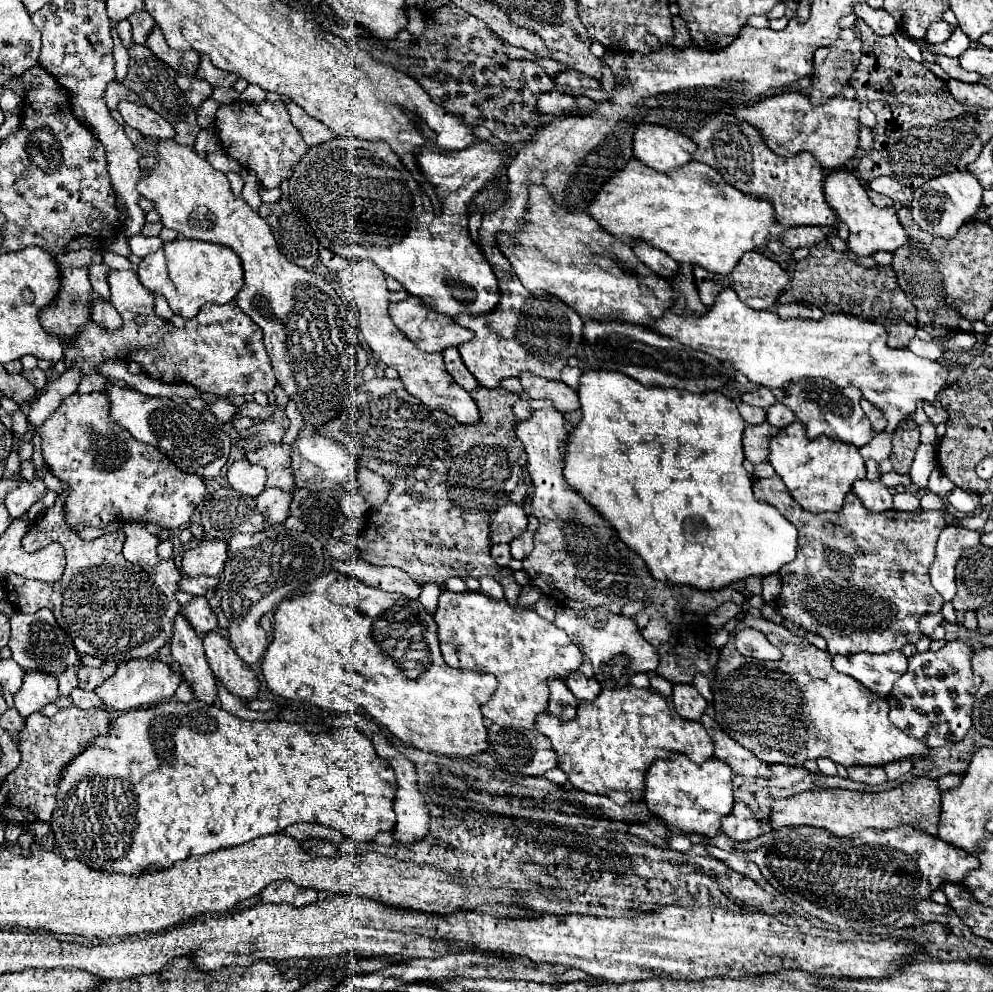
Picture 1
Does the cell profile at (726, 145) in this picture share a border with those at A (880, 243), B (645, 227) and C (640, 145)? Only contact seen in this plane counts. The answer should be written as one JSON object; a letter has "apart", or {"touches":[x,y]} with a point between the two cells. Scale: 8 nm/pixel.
{"A":{"touches":[825,198]},"B":{"touches":[737,188]},"C":{"touches":[695,146]}}

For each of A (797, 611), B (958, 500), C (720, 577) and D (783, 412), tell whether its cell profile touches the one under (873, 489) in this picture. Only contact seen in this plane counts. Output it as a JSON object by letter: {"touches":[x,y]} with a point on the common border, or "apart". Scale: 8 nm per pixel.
{"A":{"touches":[868,508]},"B":"apart","C":"apart","D":"apart"}

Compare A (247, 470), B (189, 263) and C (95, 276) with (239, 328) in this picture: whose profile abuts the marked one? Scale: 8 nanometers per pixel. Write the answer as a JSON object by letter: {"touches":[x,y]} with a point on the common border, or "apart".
{"A":"apart","B":{"touches":[207,303]},"C":{"touches":[108,285]}}

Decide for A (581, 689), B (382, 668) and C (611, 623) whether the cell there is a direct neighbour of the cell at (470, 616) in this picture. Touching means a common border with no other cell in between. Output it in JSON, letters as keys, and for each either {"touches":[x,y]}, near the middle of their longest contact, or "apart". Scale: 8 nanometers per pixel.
{"A":{"touches":[571,672]},"B":{"touches":[465,669]},"C":{"touches":[569,637]}}

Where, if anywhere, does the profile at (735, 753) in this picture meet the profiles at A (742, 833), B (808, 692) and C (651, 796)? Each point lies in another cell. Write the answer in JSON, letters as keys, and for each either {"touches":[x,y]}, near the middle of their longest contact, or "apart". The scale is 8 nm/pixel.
{"A":"apart","B":{"touches":[737,741]},"C":{"touches":[724,763]}}

